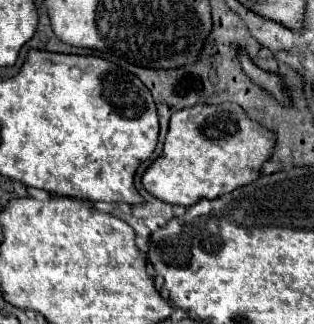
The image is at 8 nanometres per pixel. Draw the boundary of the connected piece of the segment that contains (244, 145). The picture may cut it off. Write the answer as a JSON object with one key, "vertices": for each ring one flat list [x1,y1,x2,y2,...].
{"vertices":[[194,105,176,111,164,139,162,155,142,173,144,189,170,205,190,207,200,197,216,199,260,177,260,167,274,149,272,131,252,121,240,105]]}

